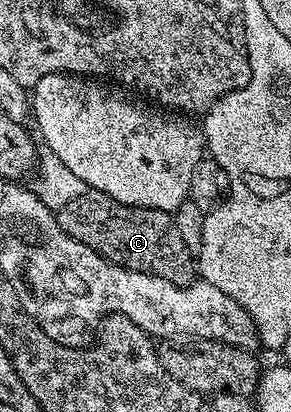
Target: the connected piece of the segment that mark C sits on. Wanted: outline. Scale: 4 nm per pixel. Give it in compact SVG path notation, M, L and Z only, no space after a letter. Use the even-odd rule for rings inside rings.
M87 188L84 195L76 195L72 203L64 203L62 209L57 210L58 226L72 239L92 247L104 259L116 263L125 269L140 271L148 275L156 275L160 279L168 279L173 285L189 285L196 273L196 261L192 252L180 239L176 229L173 213L165 213L159 209L145 209L135 205L125 205L100 191Z

